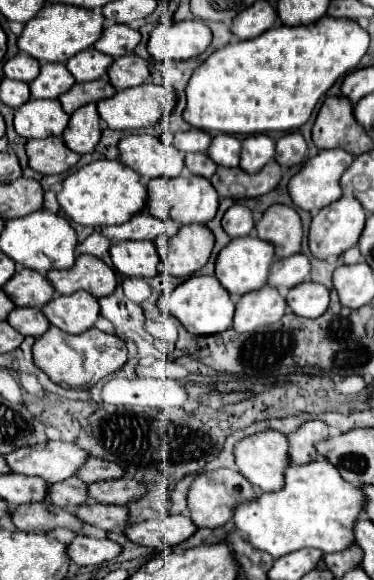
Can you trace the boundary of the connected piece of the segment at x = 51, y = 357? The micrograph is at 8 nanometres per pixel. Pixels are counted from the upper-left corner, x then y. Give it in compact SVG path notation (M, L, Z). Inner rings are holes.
M50 327L42 337L36 339L34 347L36 365L54 381L72 389L88 389L98 383L102 377L122 369L128 357L126 343L116 335L106 335L100 329L92 327L82 335L70 335L58 327Z

